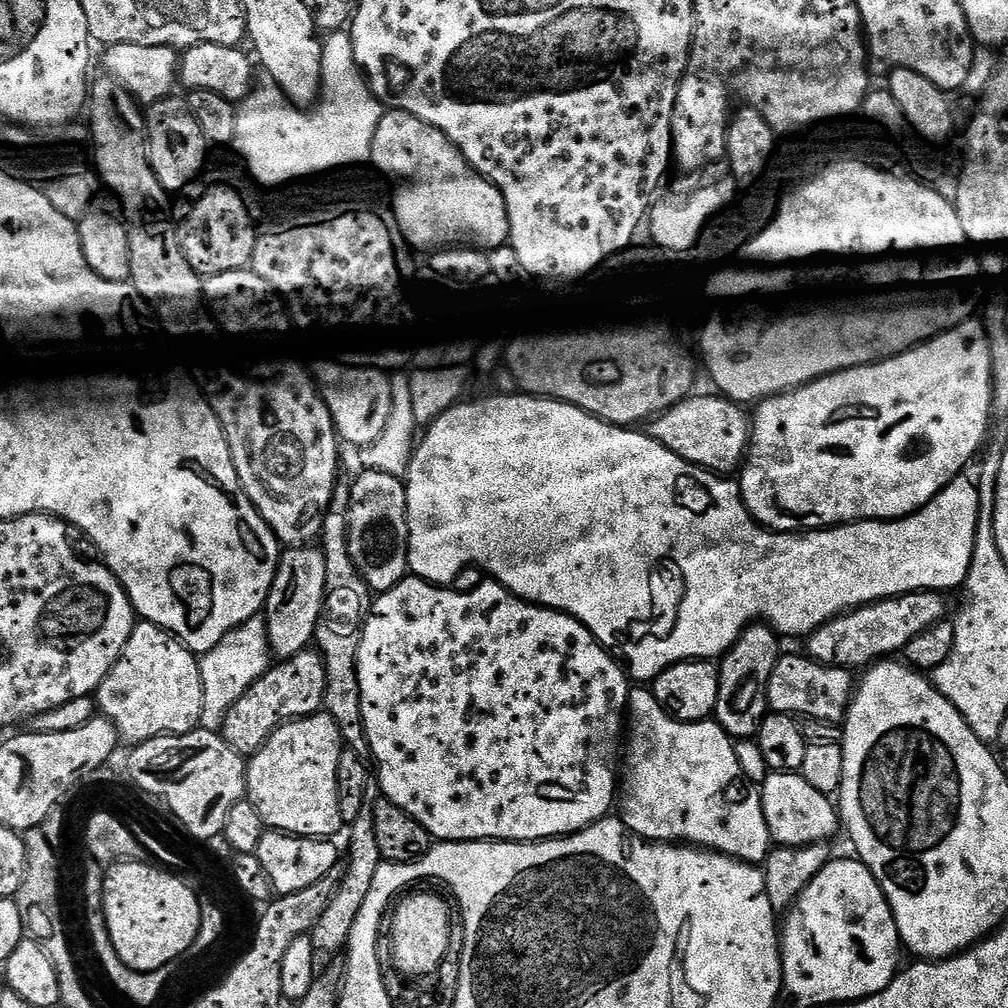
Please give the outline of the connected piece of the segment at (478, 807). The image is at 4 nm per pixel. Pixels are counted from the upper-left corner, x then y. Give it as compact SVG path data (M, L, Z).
M405 578L403 582L391 588L389 592L379 593L372 601L370 612L371 615L364 621L360 634L360 645L358 646L358 686L362 690L362 718L364 719L370 756L371 759L374 758L380 763L378 787L383 799L394 802L394 806L406 810L406 814L410 814L410 818L422 822L425 830L440 842L467 842L469 840L535 842L537 840L554 840L562 836L573 836L575 832L581 832L583 828L589 828L597 820L605 819L611 813L608 812L611 808L613 811L618 800L618 765L622 760L622 733L626 728L630 680L625 669L618 663L617 657L613 656L607 648L603 648L592 637L587 626L564 612L555 612L552 608L541 608L539 604L529 604L521 600L519 596L513 596L508 589L495 582L481 583L480 587L475 588L473 592L458 592L451 587L429 584L428 581L419 578Z

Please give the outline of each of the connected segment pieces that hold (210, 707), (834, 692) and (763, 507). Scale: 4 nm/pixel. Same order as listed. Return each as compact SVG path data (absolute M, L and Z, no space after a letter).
M263 615L255 616L238 628L232 628L218 646L199 657L202 674L202 714L199 727L218 730L230 710L262 674L266 674L274 657L268 645L268 626Z
M781 655L780 661L774 666L774 674L770 674L768 683L768 706L773 713L793 718L821 720L823 724L843 725L848 705L854 695L853 673L846 668L831 668L816 664L807 655Z
M949 330L941 332L939 336L933 336L932 339L917 344L908 352L901 352L898 356L892 356L889 360L880 360L877 364L863 364L857 368L847 368L841 372L835 372L829 376L823 376L817 380L812 380L809 384L803 384L800 388L793 388L790 392L784 392L781 396L772 396L769 400L761 400L755 405L754 411L750 416L752 426L752 442L748 445L748 454L744 457L744 463L738 472L738 483L740 486L740 497L744 499L744 505L747 506L748 512L758 523L763 524L765 528L773 532L811 532L822 528L834 528L838 524L855 524L857 520L900 520L904 516L912 516L920 508L926 505L939 494L946 485L965 471L964 468L976 456L976 451L980 447L985 447L984 439L987 438L988 432L990 436L990 426L993 423L994 413L992 411L992 355L990 354L990 346L988 345L987 331L980 332L960 332L964 330Z

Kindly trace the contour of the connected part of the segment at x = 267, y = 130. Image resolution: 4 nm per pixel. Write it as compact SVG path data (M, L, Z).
M337 30L331 33L323 41L323 46L322 82L314 106L301 110L288 99L283 89L272 82L266 83L265 88L253 87L239 105L236 113L238 130L234 144L235 147L240 147L240 156L244 159L249 174L260 184L291 185L321 174L335 173L336 164L343 164L342 168L348 170L353 166L367 165L372 159L372 139L382 115L381 101L369 88L368 81L354 58L352 38L347 31Z

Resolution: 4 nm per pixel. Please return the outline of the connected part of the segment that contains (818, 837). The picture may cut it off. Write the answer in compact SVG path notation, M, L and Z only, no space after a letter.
M774 772L764 780L758 792L764 811L764 826L767 835L772 835L772 844L781 848L801 848L811 844L831 841L831 836L841 831L842 821L837 805L826 794L814 790L806 778L795 772Z

